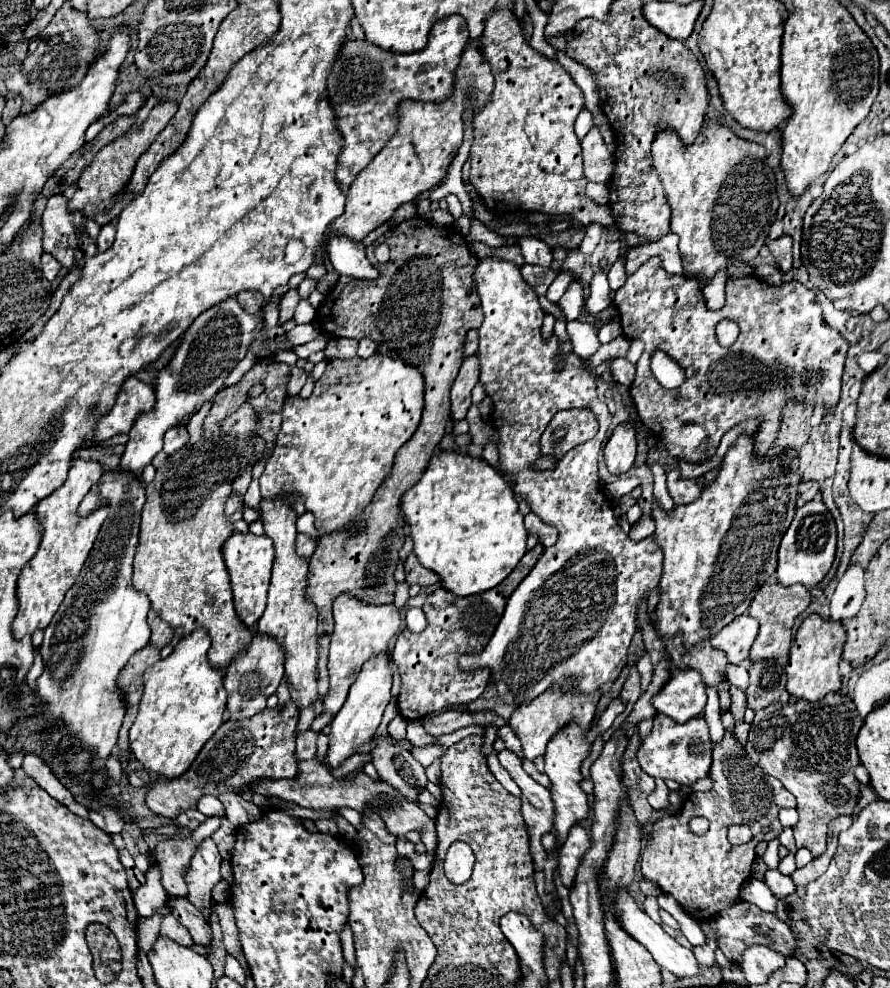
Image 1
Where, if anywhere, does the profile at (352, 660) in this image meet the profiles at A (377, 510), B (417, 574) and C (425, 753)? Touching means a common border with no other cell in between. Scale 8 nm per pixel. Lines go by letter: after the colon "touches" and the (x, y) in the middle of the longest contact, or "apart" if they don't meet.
A: touches (334, 626)
B: apart
C: apart

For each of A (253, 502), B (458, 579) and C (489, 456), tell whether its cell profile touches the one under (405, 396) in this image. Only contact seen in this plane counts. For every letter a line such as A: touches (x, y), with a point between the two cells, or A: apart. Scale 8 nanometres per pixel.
A: touches (259, 489)
B: apart
C: apart

